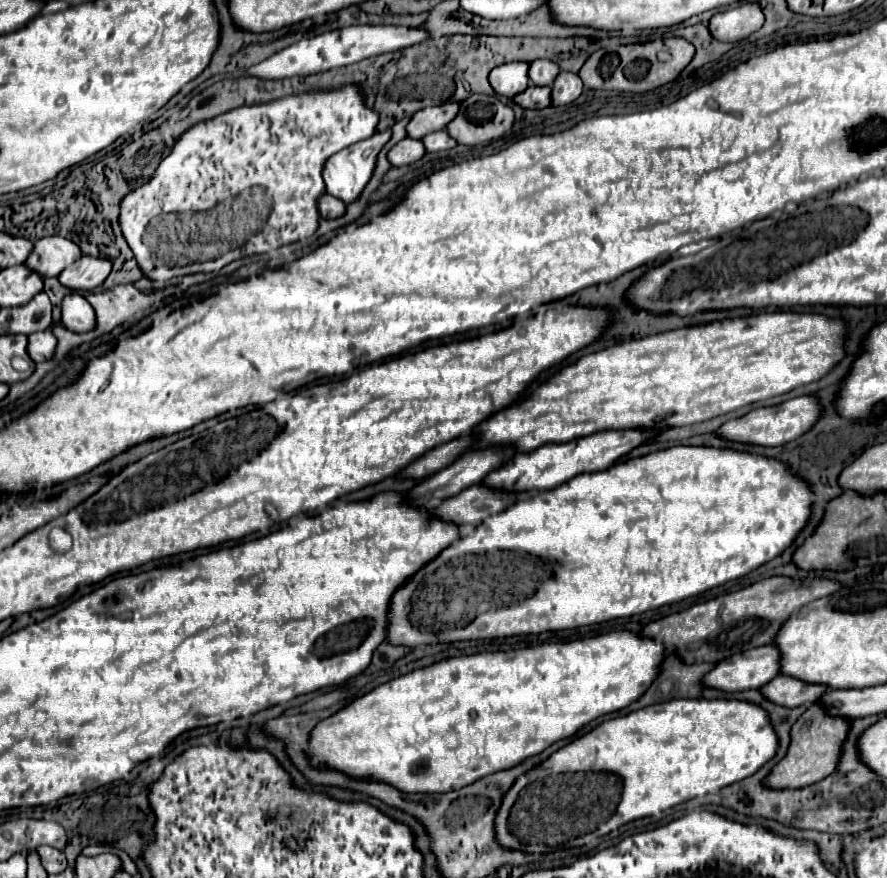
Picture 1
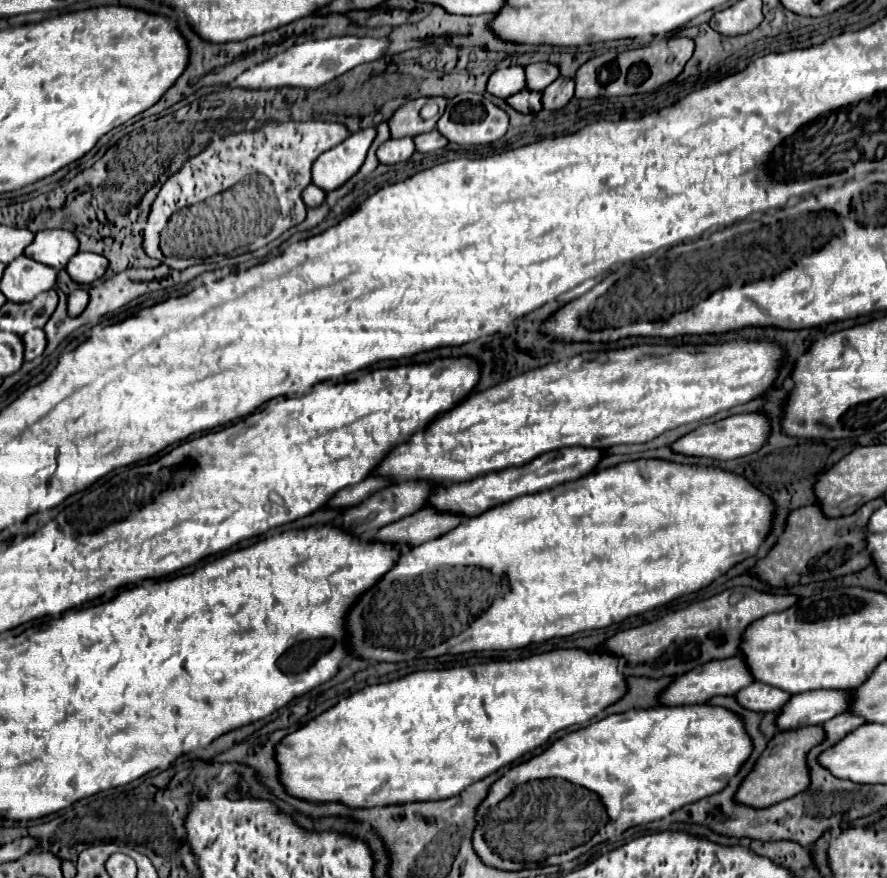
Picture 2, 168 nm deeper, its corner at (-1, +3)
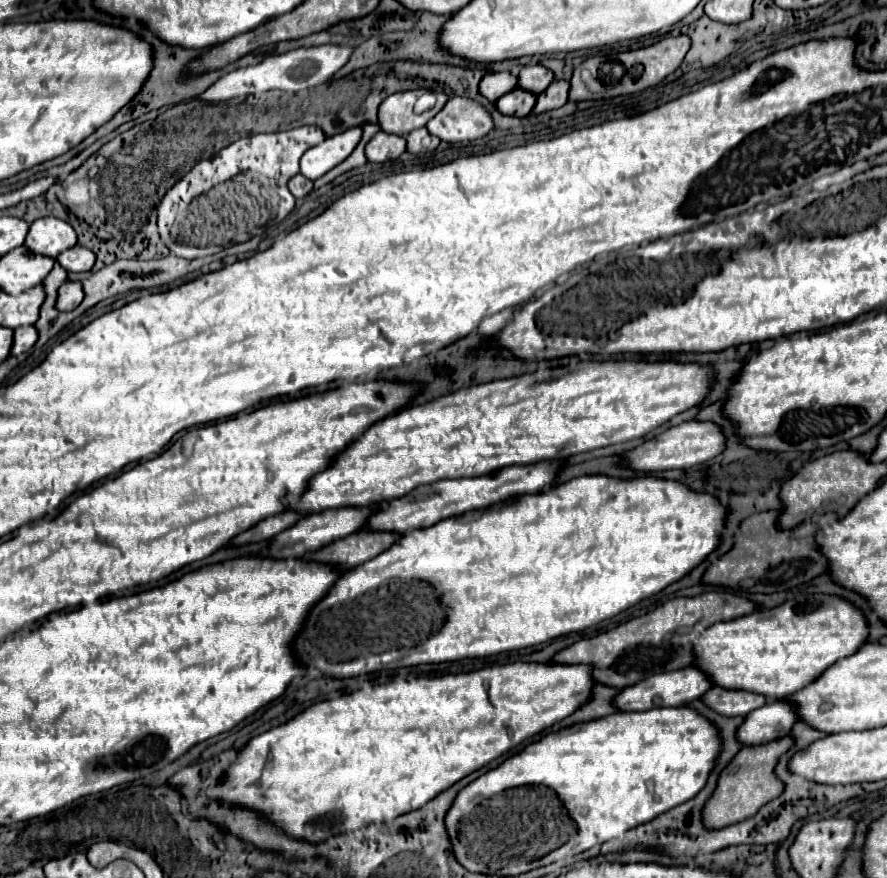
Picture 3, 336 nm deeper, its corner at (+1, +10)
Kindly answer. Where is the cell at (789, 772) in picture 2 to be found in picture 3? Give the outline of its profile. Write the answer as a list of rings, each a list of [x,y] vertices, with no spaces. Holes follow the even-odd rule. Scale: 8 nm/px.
[[[784,736],[762,746],[742,748],[720,772],[714,794],[710,796],[710,800],[706,800],[706,808],[702,808],[702,822],[706,824],[706,828],[726,828],[730,824],[738,824],[754,816],[754,812],[758,812],[766,802],[774,800],[784,790],[782,782],[774,776],[774,766],[780,754],[784,754],[790,746],[792,738]]]

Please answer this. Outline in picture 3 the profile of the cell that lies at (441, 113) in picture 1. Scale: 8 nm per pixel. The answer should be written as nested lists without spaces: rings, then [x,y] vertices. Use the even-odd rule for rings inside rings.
[[[410,90],[410,92],[398,92],[398,94],[388,96],[380,104],[380,110],[378,110],[380,128],[388,134],[406,136],[412,130],[426,126],[426,122],[442,110],[448,96],[444,92],[437,92],[437,100],[433,108],[422,112],[422,114],[414,114],[414,104],[424,92],[426,90]]]

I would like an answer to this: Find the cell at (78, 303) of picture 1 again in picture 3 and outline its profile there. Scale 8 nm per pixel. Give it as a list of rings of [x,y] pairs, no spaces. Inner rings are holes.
[[[64,282],[60,288],[58,288],[58,298],[56,298],[56,308],[60,312],[68,312],[68,310],[74,310],[84,298],[84,292],[82,292],[82,284],[80,282]]]

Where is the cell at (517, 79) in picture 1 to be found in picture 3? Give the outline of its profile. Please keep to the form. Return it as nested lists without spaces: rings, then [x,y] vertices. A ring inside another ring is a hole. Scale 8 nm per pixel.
[[[488,72],[488,74],[484,74],[484,78],[480,82],[480,94],[484,98],[488,98],[490,102],[496,102],[500,96],[504,96],[512,88],[516,88],[516,82],[518,82],[516,76],[512,76],[508,72]]]

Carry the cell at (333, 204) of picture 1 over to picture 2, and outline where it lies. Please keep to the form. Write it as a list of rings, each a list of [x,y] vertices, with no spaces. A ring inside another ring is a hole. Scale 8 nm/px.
[[[308,185],[308,187],[304,189],[304,193],[302,193],[302,199],[304,199],[306,207],[318,207],[318,205],[324,203],[326,193],[324,193],[322,189],[318,189],[316,185]]]

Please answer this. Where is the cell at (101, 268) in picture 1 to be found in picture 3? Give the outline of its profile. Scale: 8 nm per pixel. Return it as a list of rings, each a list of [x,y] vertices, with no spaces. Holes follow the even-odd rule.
[[[78,244],[72,246],[70,250],[62,252],[62,254],[56,258],[56,262],[58,262],[66,272],[88,272],[88,270],[92,270],[94,260],[96,260],[94,252],[90,252],[90,250],[84,248],[84,246],[78,246]]]

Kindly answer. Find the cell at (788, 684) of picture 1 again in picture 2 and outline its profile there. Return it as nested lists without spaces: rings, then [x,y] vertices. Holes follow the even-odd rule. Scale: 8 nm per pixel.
[[[758,681],[752,683],[752,687],[746,687],[744,691],[736,693],[736,699],[752,711],[778,711],[790,701],[790,697],[790,693]]]

